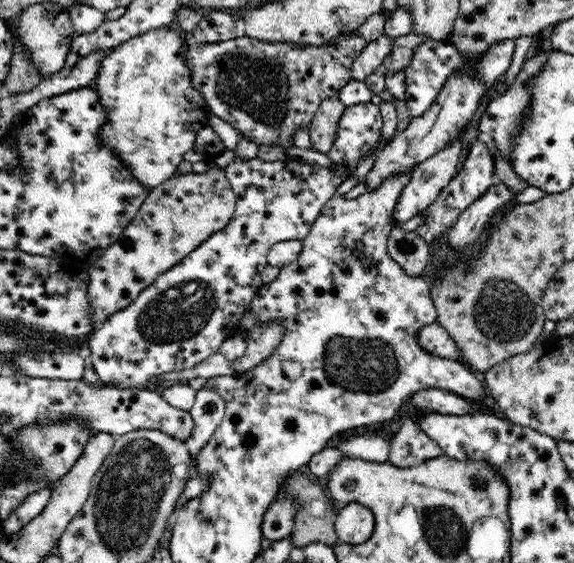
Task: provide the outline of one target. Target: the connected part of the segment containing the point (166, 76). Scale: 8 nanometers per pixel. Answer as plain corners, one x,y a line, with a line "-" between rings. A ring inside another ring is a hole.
174,28
151,29
119,44
101,61
101,69
94,81
99,102
105,108
105,125
101,127
99,140
109,148
128,169
130,175
147,189
153,189
175,176
184,155
193,148
197,133
209,126
213,114
201,92
193,88
193,72
187,66
184,55
185,41
177,36

